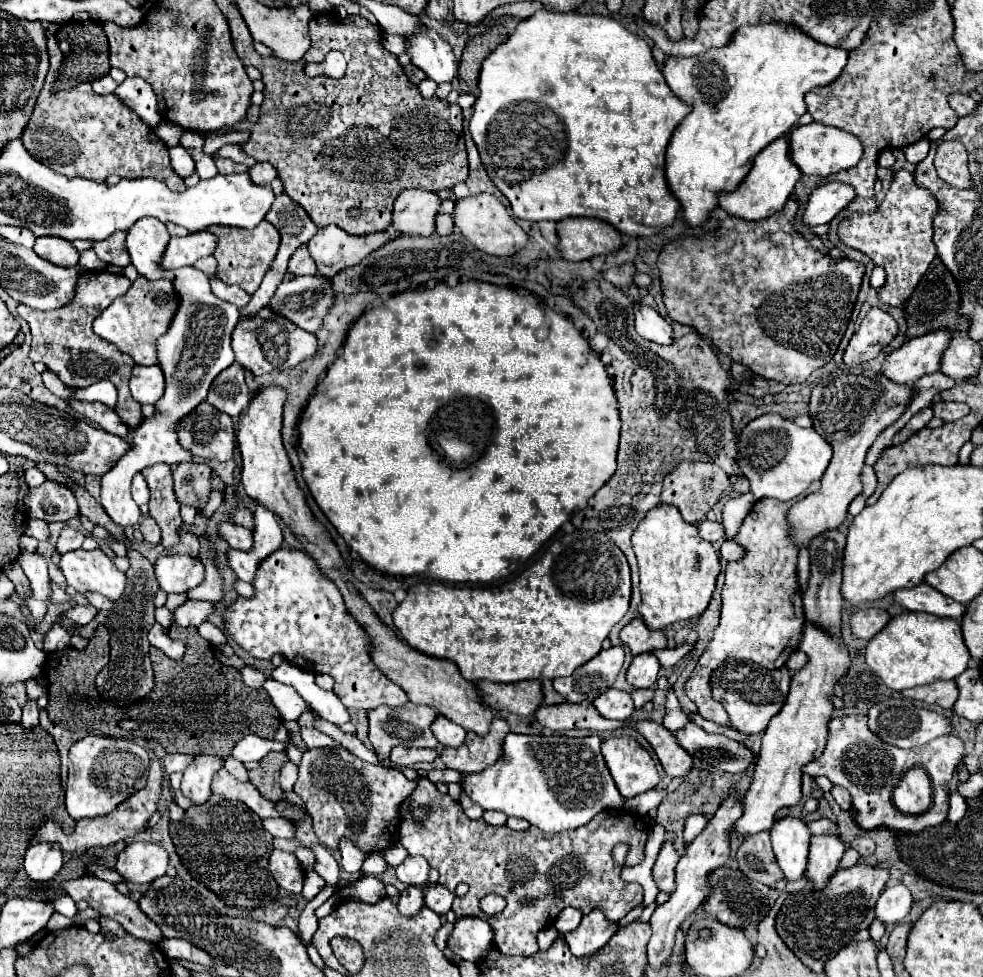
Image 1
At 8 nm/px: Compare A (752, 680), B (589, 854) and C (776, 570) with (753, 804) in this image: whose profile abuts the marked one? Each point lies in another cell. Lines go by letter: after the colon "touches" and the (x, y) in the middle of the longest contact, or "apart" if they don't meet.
A: touches (781, 706)
B: apart
C: touches (801, 635)

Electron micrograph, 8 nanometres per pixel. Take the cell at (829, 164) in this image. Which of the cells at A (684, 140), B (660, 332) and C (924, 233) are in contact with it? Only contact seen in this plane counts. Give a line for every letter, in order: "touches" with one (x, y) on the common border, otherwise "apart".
A: touches (791, 129)
B: apart
C: apart

